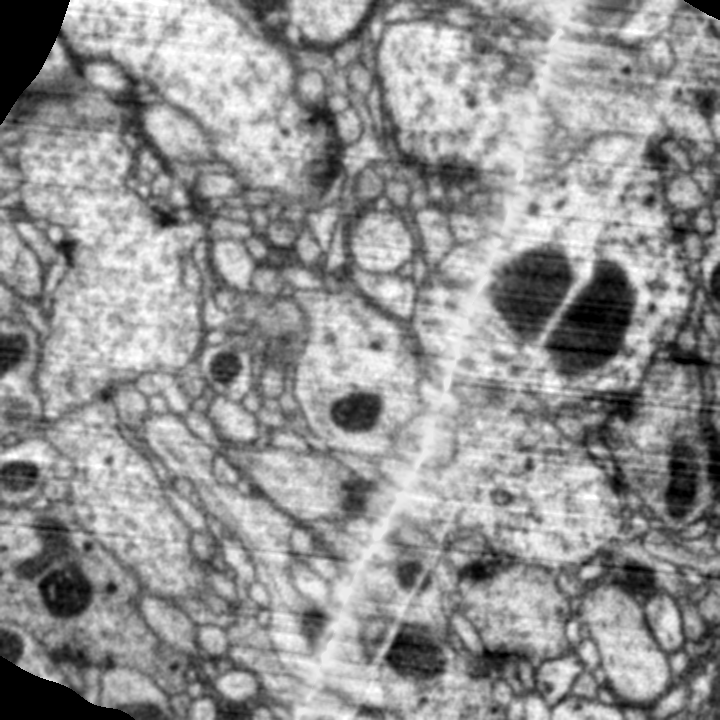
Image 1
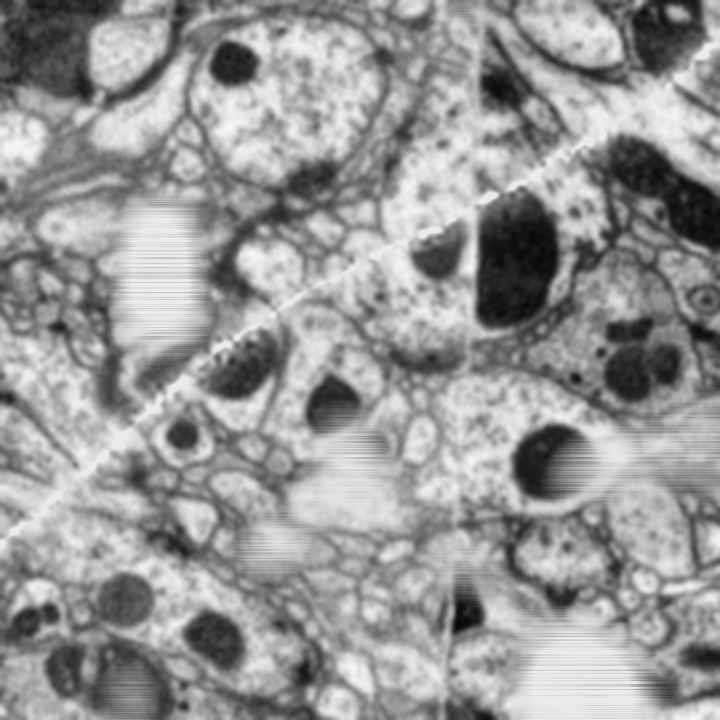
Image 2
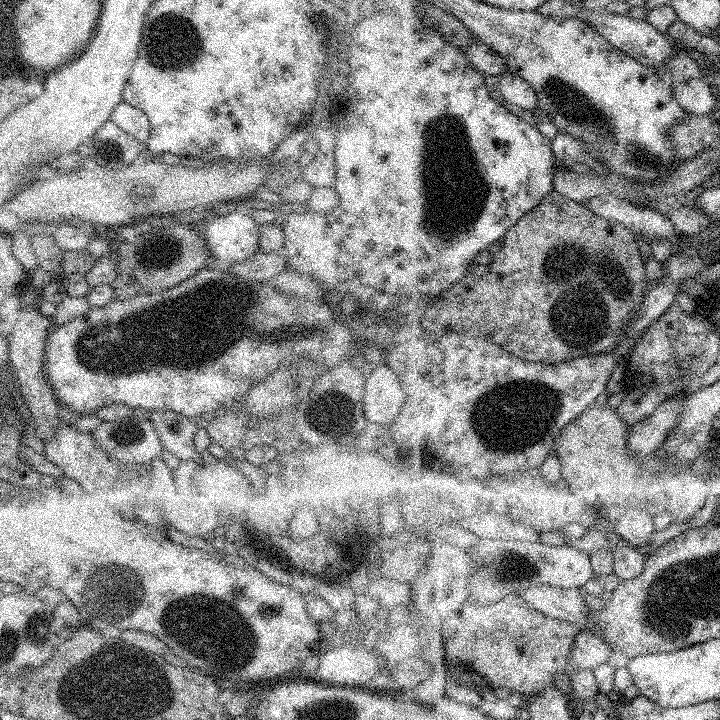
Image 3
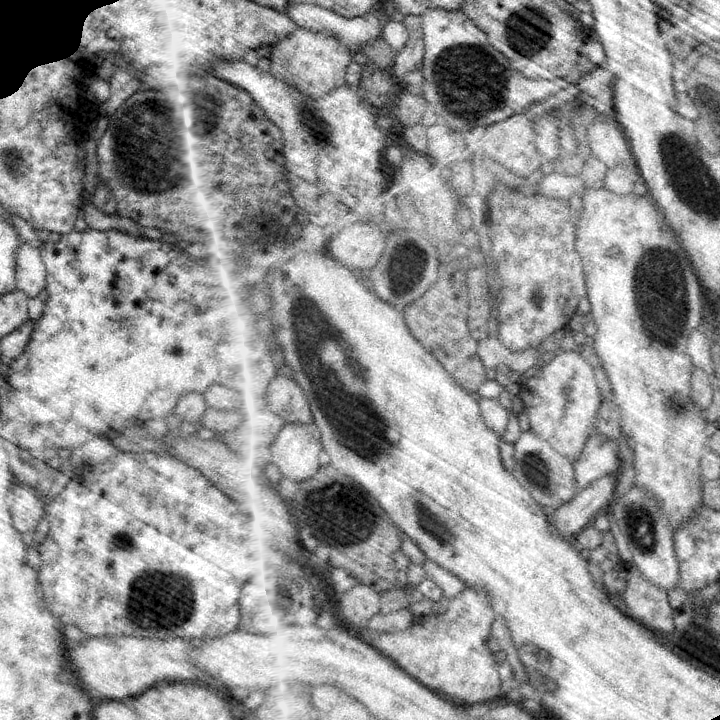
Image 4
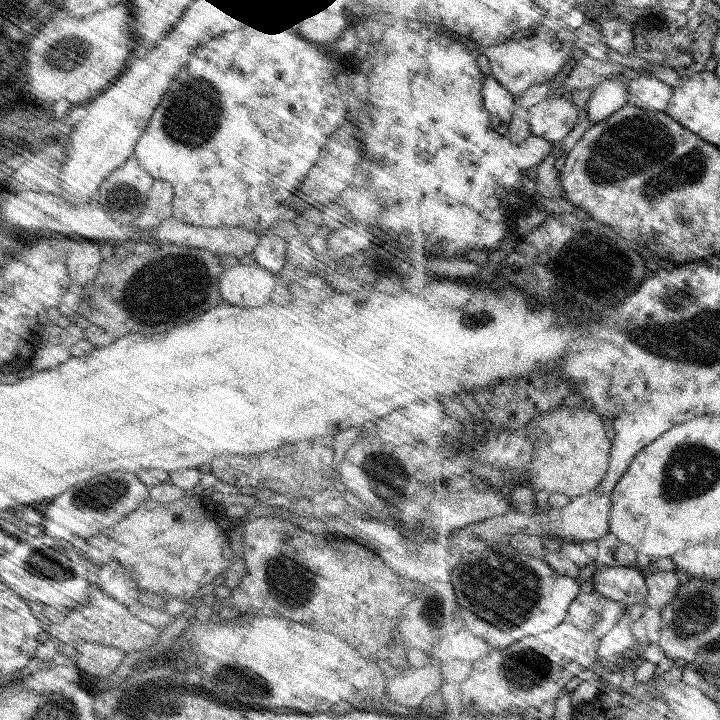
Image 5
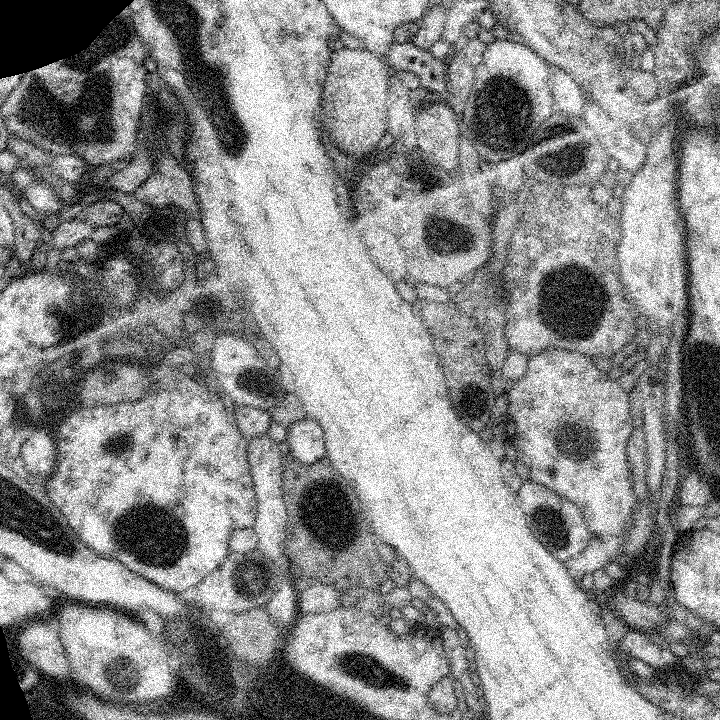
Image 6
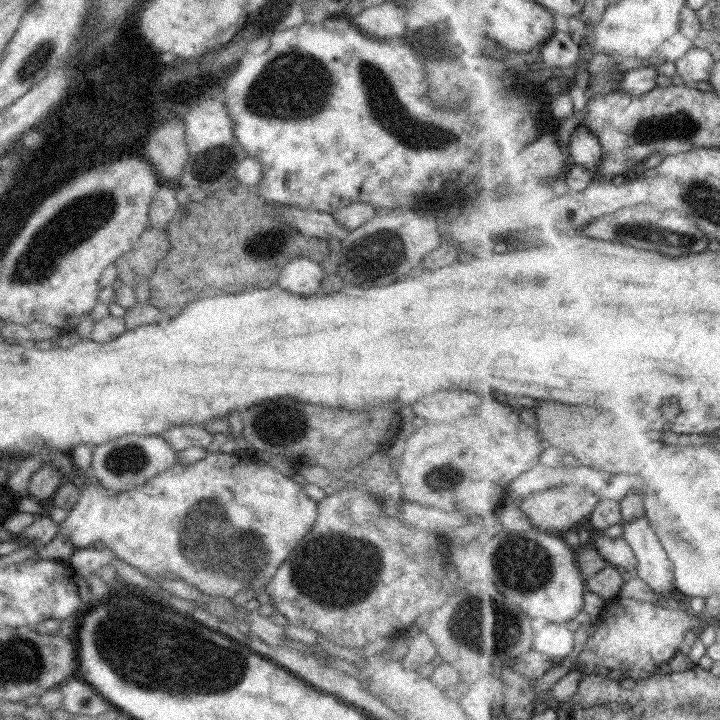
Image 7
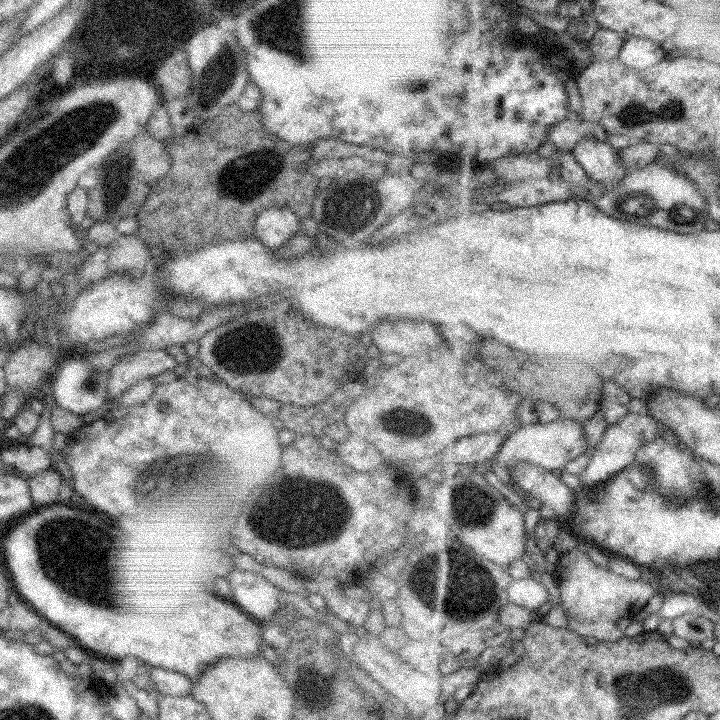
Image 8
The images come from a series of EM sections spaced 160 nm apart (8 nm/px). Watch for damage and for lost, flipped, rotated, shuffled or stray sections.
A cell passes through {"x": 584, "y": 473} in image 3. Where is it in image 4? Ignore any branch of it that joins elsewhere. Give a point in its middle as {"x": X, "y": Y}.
{"x": 313, "y": 62}

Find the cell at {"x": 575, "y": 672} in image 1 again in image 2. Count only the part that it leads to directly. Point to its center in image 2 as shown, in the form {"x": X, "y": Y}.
{"x": 583, "y": 617}

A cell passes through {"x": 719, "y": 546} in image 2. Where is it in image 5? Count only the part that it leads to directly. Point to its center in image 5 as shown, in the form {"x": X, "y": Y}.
{"x": 705, "y": 562}

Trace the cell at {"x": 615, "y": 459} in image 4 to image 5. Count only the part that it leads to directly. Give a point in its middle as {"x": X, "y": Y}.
{"x": 113, "y": 582}

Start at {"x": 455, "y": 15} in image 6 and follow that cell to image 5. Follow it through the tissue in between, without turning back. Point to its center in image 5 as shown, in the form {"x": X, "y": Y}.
{"x": 628, "y": 585}

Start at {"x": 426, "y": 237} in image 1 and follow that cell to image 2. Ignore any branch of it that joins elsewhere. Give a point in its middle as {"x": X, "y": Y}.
{"x": 327, "y": 232}

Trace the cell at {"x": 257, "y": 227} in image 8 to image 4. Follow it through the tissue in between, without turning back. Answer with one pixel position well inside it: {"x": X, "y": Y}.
{"x": 296, "y": 452}

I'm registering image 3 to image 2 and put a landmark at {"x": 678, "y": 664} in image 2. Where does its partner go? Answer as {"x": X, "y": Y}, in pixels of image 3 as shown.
{"x": 669, "y": 603}

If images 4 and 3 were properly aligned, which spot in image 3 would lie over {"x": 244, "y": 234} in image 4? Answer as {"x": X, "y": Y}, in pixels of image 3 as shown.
{"x": 451, "y": 296}

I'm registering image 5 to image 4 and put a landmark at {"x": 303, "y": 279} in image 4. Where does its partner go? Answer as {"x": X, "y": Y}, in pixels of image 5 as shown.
{"x": 398, "y": 363}

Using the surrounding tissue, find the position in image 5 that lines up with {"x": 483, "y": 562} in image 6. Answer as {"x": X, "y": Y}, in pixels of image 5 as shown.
{"x": 73, "y": 420}

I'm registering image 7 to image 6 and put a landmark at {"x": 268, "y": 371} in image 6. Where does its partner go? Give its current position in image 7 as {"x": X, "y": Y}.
{"x": 386, "y": 261}

